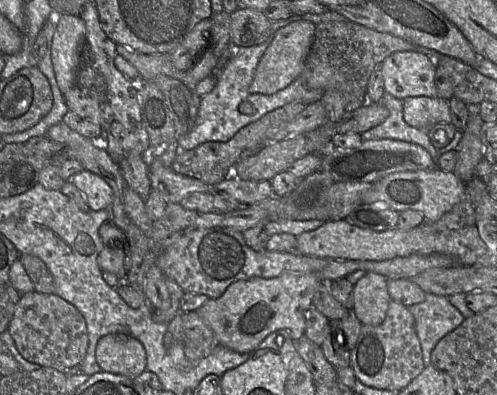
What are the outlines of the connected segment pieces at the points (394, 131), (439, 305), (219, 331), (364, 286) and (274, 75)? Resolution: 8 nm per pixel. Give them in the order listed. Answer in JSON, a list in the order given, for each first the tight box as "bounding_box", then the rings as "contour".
[{"bounding_box":[362,92,441,167],"contour":[[[385,92],[380,103],[388,109],[389,115],[384,122],[362,133],[362,140],[393,139],[418,144],[429,152],[437,167],[441,154],[431,144],[427,129],[412,127],[405,122],[402,101]]]},{"bounding_box":[407,293,465,365],"contour":[[[426,293],[424,301],[407,306],[415,320],[423,363],[431,365],[431,352],[446,334],[460,326],[465,317],[446,296]]]},{"bounding_box":[196,273,321,353],"contour":[[[283,273],[274,278],[239,280],[229,285],[220,297],[210,298],[196,312],[213,330],[221,345],[239,353],[250,353],[269,334],[279,329],[285,329],[294,341],[299,340],[306,329],[306,311],[312,305],[314,293],[321,282],[313,273]]]},{"bounding_box":[351,272,391,326],"contour":[[[367,272],[354,284],[353,296],[351,312],[362,325],[377,326],[383,322],[391,301],[387,277]]]},{"bounding_box":[249,20,316,95],"contour":[[[306,20],[291,22],[279,28],[259,60],[249,92],[271,95],[297,79],[304,69],[306,58],[314,41],[315,30],[316,25]]]}]

